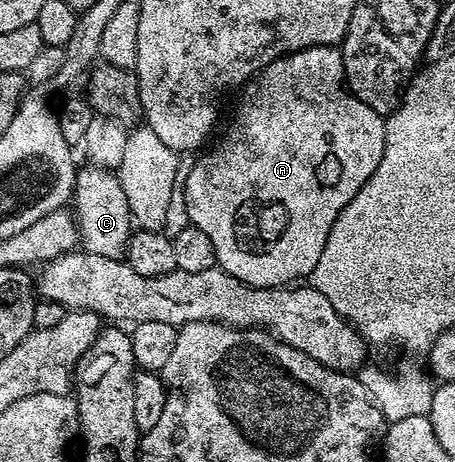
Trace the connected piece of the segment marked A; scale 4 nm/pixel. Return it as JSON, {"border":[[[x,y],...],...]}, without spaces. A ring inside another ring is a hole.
{"border":[[[327,44],[326,46],[310,46],[297,52],[290,52],[286,56],[278,57],[270,62],[258,75],[243,85],[239,93],[240,105],[236,108],[236,117],[228,128],[224,140],[216,144],[216,148],[209,147],[203,153],[204,157],[183,177],[184,212],[188,215],[187,223],[191,227],[202,230],[206,238],[214,245],[214,254],[218,267],[226,274],[238,278],[255,288],[283,288],[295,285],[303,278],[311,277],[314,266],[318,266],[318,258],[322,258],[322,249],[326,246],[326,238],[330,238],[330,226],[338,222],[338,214],[346,210],[350,198],[366,186],[370,174],[378,170],[378,162],[382,162],[382,154],[386,146],[385,117],[379,116],[366,102],[362,102],[344,83],[344,59],[340,48]]]}

